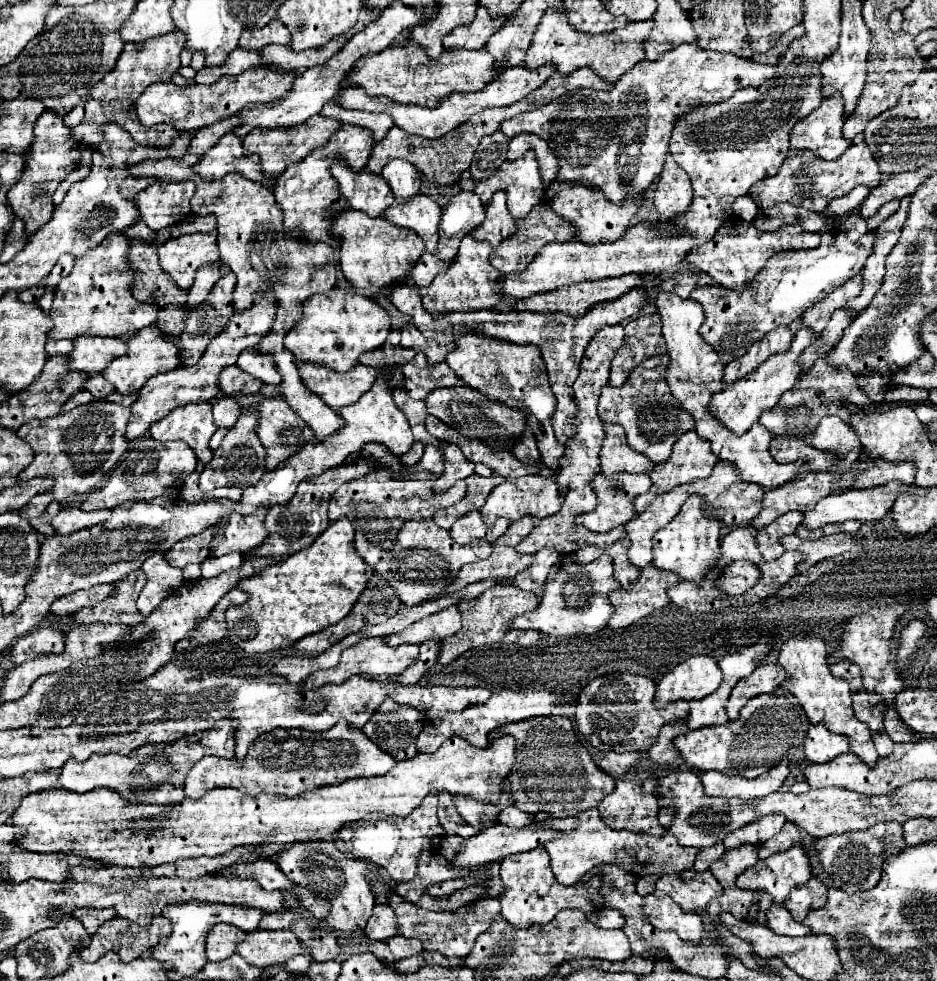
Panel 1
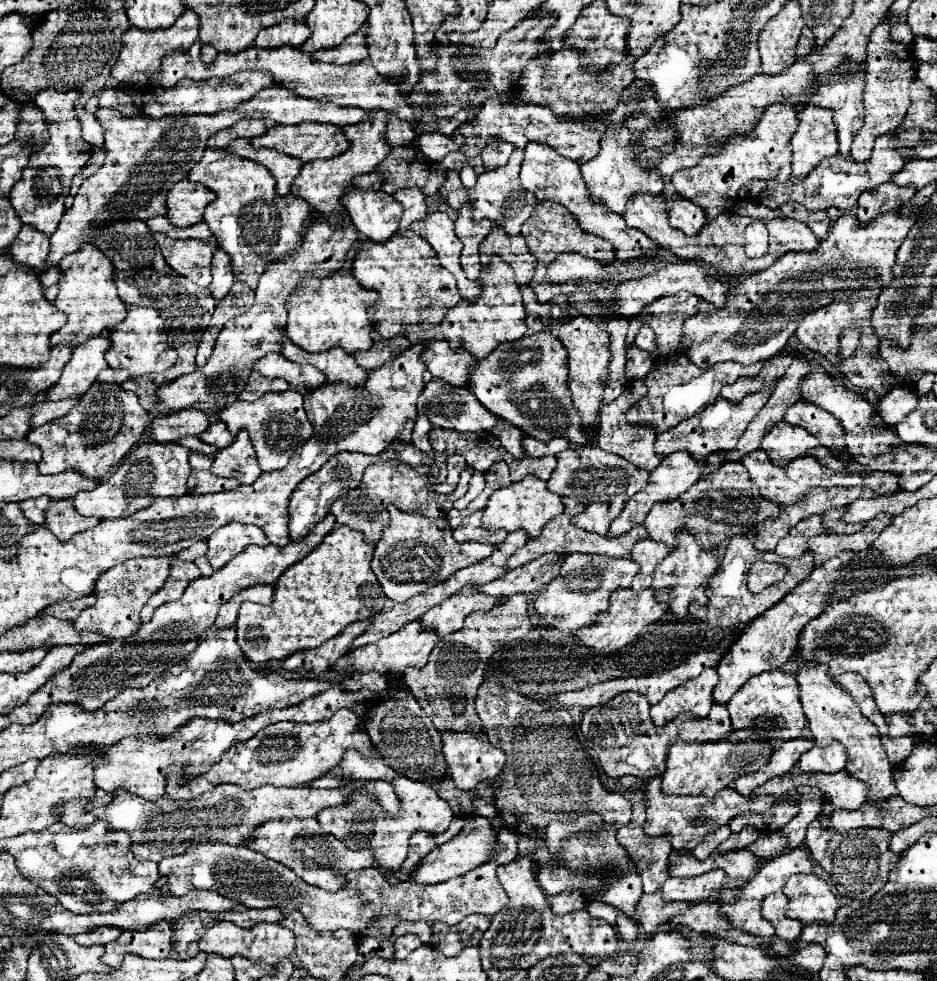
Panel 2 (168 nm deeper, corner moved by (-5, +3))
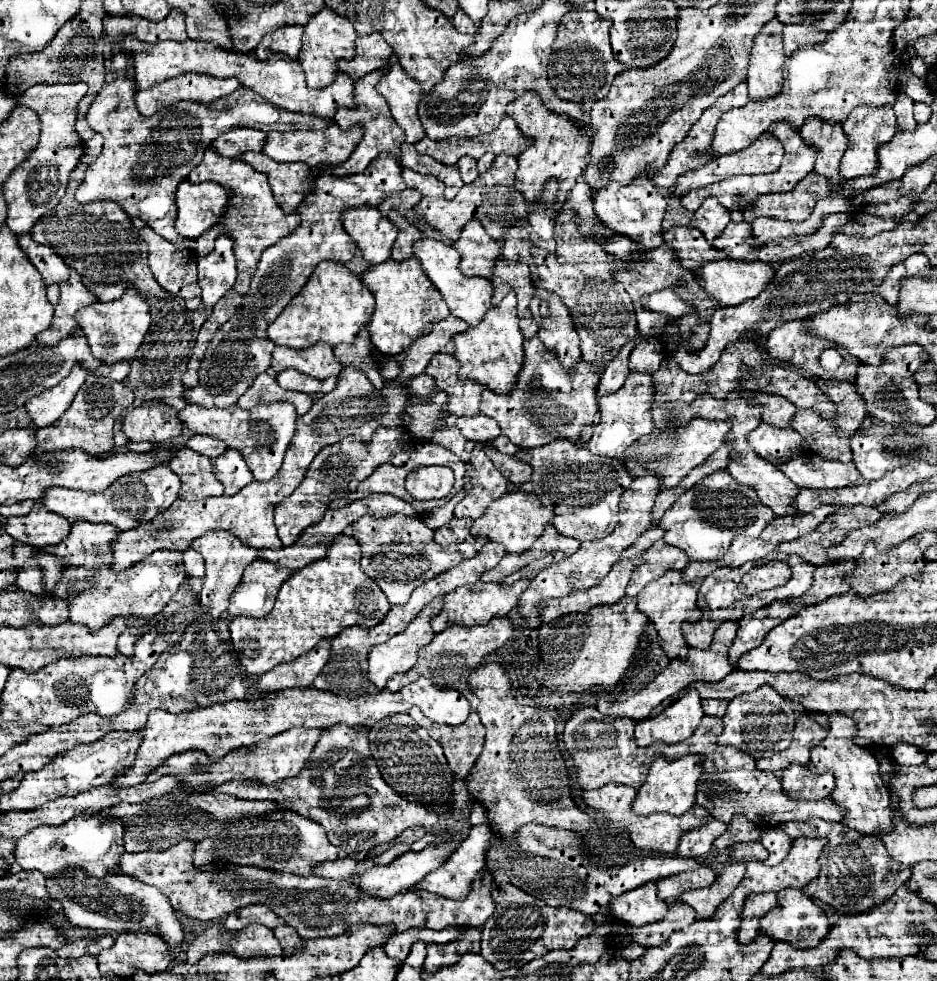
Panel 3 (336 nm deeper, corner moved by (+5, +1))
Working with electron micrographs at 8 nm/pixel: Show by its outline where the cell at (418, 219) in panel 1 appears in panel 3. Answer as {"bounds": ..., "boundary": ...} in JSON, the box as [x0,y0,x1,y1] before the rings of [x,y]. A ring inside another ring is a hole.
{"bounds":[413,239,493,325],"boundary":[[[423,239],[423,241],[417,241],[417,245],[413,245],[413,253],[421,261],[425,275],[439,289],[439,293],[445,299],[451,315],[467,321],[467,325],[477,325],[485,317],[485,313],[493,307],[491,305],[491,297],[493,297],[491,281],[487,281],[483,277],[465,277],[459,271],[461,255],[453,247],[449,247],[441,241],[435,241],[435,239]]]}

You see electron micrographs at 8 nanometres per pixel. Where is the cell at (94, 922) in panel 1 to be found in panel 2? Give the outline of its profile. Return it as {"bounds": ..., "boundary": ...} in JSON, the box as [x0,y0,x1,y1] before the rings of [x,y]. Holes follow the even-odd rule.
{"bounds":[75,927,119,945],"boundary":[[[93,927],[91,931],[85,931],[75,937],[81,945],[107,945],[119,937],[119,927]]]}

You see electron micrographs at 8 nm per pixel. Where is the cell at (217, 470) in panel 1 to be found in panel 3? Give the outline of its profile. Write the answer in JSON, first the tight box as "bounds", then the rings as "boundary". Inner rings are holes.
{"bounds":[213,449,253,495],"boundary":[[[227,449],[221,457],[213,461],[213,473],[223,483],[225,495],[235,495],[253,481],[253,473],[249,473],[241,453],[233,449]]]}

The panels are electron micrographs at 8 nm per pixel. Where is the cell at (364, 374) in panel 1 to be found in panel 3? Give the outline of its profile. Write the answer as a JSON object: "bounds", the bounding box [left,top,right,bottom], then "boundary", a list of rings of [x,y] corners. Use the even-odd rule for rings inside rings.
{"bounds":[271,343,341,379],"boundary":[[[317,343],[305,349],[291,349],[291,347],[275,347],[271,355],[271,369],[281,373],[285,369],[297,369],[305,375],[327,379],[341,375],[341,363],[335,359],[333,349],[327,343]]]}

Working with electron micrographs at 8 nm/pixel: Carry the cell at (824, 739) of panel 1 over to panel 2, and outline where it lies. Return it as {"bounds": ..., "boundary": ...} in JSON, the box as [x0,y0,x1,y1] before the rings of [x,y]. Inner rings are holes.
{"bounds":[799,741,847,773],"boundary":[[[831,741],[825,747],[815,745],[813,749],[805,751],[799,759],[801,771],[823,771],[823,773],[835,773],[845,769],[847,763],[847,751],[843,743]]]}

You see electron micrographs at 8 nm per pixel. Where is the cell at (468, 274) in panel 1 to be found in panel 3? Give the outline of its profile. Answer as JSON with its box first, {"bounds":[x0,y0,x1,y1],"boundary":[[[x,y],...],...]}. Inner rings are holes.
{"bounds":[453,291,523,393],"boundary":[[[511,291],[499,307],[493,307],[479,327],[469,327],[465,333],[453,337],[455,357],[461,363],[459,377],[481,383],[493,393],[511,393],[517,385],[517,373],[523,367],[523,333],[519,329],[517,299]]]}

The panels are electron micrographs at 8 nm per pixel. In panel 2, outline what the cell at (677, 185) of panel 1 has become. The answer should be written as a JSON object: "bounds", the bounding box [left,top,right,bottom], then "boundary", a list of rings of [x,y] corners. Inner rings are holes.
{"bounds":[669,195,707,235],"boundary":[[[675,195],[669,205],[671,205],[669,207],[671,227],[681,229],[687,235],[693,235],[695,231],[699,231],[699,227],[703,227],[703,223],[707,223],[703,209],[683,195]]]}

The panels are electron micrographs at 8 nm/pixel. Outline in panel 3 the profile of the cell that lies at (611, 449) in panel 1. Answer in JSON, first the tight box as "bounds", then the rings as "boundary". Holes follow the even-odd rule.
{"bounds":[587,371,655,459],"boundary":[[[631,371],[623,383],[623,387],[617,393],[605,395],[599,399],[599,411],[601,421],[595,427],[595,433],[591,441],[587,443],[589,451],[595,455],[605,455],[613,459],[621,459],[621,453],[635,443],[639,437],[653,431],[651,421],[651,405],[653,405],[653,393],[655,393],[655,381],[649,373],[635,373]]]}

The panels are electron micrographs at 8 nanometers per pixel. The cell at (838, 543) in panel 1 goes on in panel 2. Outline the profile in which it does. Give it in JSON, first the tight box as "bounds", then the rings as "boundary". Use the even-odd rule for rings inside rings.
{"bounds":[809,515,889,565],"boundary":[[[879,515],[877,519],[869,521],[865,525],[863,531],[853,533],[853,535],[815,535],[809,539],[809,551],[813,551],[815,555],[815,565],[823,565],[825,561],[837,557],[839,553],[845,551],[861,551],[867,549],[879,535],[879,531],[887,525],[889,517],[887,515]]]}

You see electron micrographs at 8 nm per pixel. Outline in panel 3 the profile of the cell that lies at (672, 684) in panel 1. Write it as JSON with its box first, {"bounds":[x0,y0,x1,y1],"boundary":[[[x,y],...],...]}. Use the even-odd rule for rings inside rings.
{"bounds":[635,689,703,747],"boundary":[[[687,689],[687,693],[663,709],[661,715],[635,723],[635,741],[639,747],[649,747],[657,741],[667,745],[685,741],[695,733],[703,715],[701,699],[693,689]]]}

